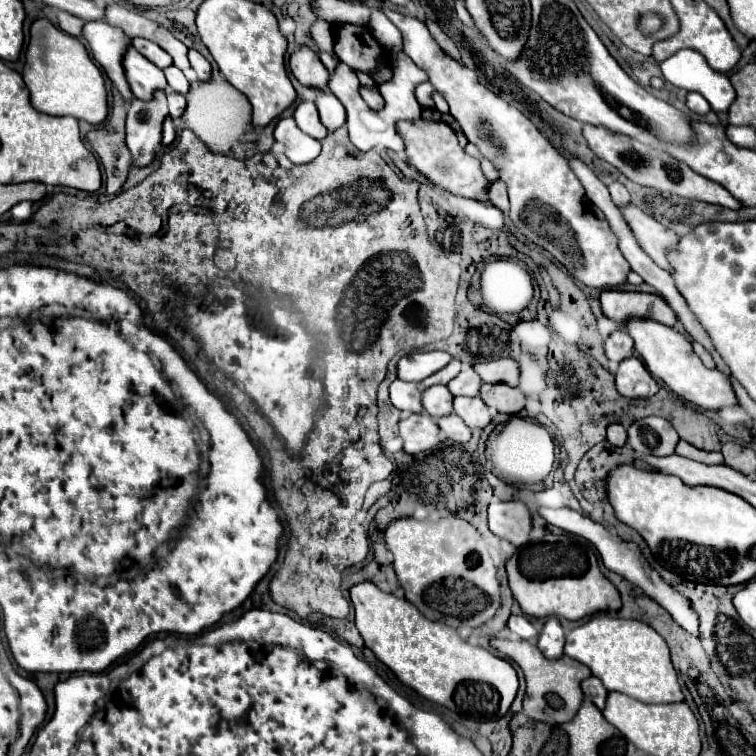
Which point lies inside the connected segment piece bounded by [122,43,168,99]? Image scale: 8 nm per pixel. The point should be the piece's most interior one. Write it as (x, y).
(144, 78)

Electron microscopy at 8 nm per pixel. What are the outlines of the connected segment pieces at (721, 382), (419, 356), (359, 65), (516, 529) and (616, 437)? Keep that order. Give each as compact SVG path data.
M630 317L624 327L632 335L634 347L640 353L640 357L644 359L648 371L654 377L662 379L676 395L684 397L686 401L690 401L702 409L710 409L710 411L736 403L734 391L730 387L730 379L726 379L726 375L718 373L718 369L704 367L700 357L694 353L692 343L682 333L678 333L676 329L672 329L668 325L656 323L652 319L642 319L642 317L634 317L634 319Z
M416 351L402 357L398 363L398 377L406 381L422 381L452 361L452 355L444 351Z
M348 23L336 27L334 51L344 63L348 63L348 67L352 67L354 71L364 71L368 75L376 67L376 63L386 57L384 49L372 37L370 29Z
M494 501L488 507L488 527L500 539L510 541L516 547L528 543L530 511L522 501Z
M614 423L608 427L608 441L614 445L614 447L624 447L626 443L626 429L620 425L620 423Z

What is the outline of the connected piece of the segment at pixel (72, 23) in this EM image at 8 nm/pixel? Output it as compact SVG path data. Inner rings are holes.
M58 11L58 23L60 23L60 29L74 35L74 37L80 37L82 35L82 27L84 27L84 21L66 13L66 11Z

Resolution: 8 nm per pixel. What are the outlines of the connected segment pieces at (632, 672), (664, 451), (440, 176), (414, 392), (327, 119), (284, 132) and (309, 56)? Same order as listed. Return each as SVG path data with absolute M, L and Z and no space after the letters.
M594 615L588 623L572 629L566 635L566 647L564 653L586 667L590 667L592 675L598 677L608 691L618 691L624 695L630 695L642 703L680 703L684 701L684 695L678 685L678 675L670 663L670 651L666 641L646 623L642 621L630 621L630 619L616 619L610 615Z
M664 417L638 419L628 427L628 445L642 455L670 455L680 437Z
M420 117L416 121L400 121L396 127L406 145L404 153L408 165L414 167L418 173L422 173L432 185L438 185L440 189L458 197L488 201L490 181L484 177L480 161L464 151L464 147L458 143L454 129L448 123L436 123Z
M394 379L390 385L390 399L394 407L402 411L412 411L412 413L422 411L422 403L420 403L422 395L418 391L418 383L406 383L406 381Z
M312 89L316 95L316 107L320 113L322 123L328 127L328 131L336 131L346 121L344 105L338 101L338 97L328 89Z
M292 117L278 121L274 137L284 145L284 153L292 163L310 163L320 153L320 141L302 133Z
M302 45L298 51L294 51L288 65L304 87L326 87L330 73L320 61L318 53L314 53L310 47Z

